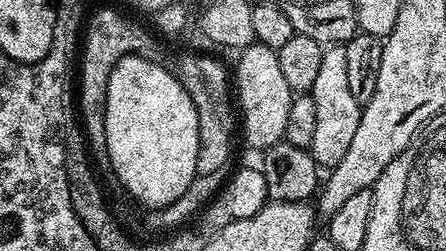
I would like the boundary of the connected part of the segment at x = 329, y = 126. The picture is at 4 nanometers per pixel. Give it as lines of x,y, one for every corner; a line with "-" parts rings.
330,45
323,50
320,70
316,72
316,85
312,85
309,94
312,101
316,101
316,130
308,150
319,168
329,169
340,165
344,153
348,153
362,116
363,104
352,97
352,88
348,86
348,57
345,46

